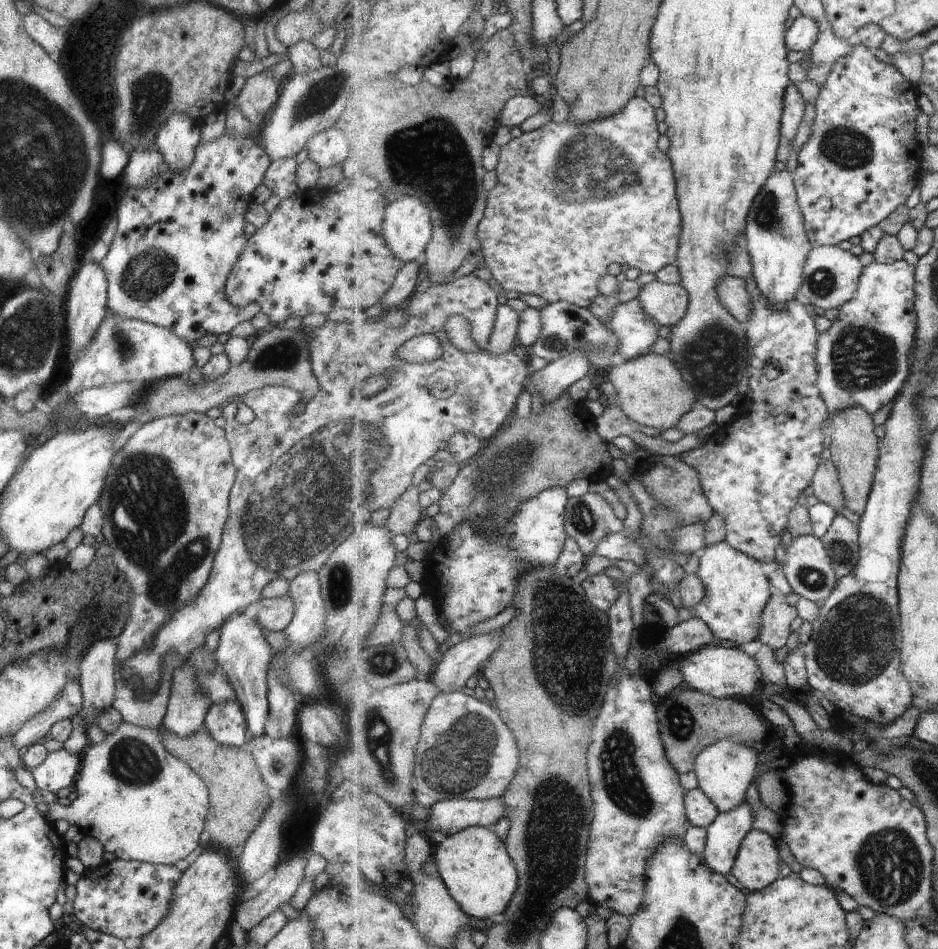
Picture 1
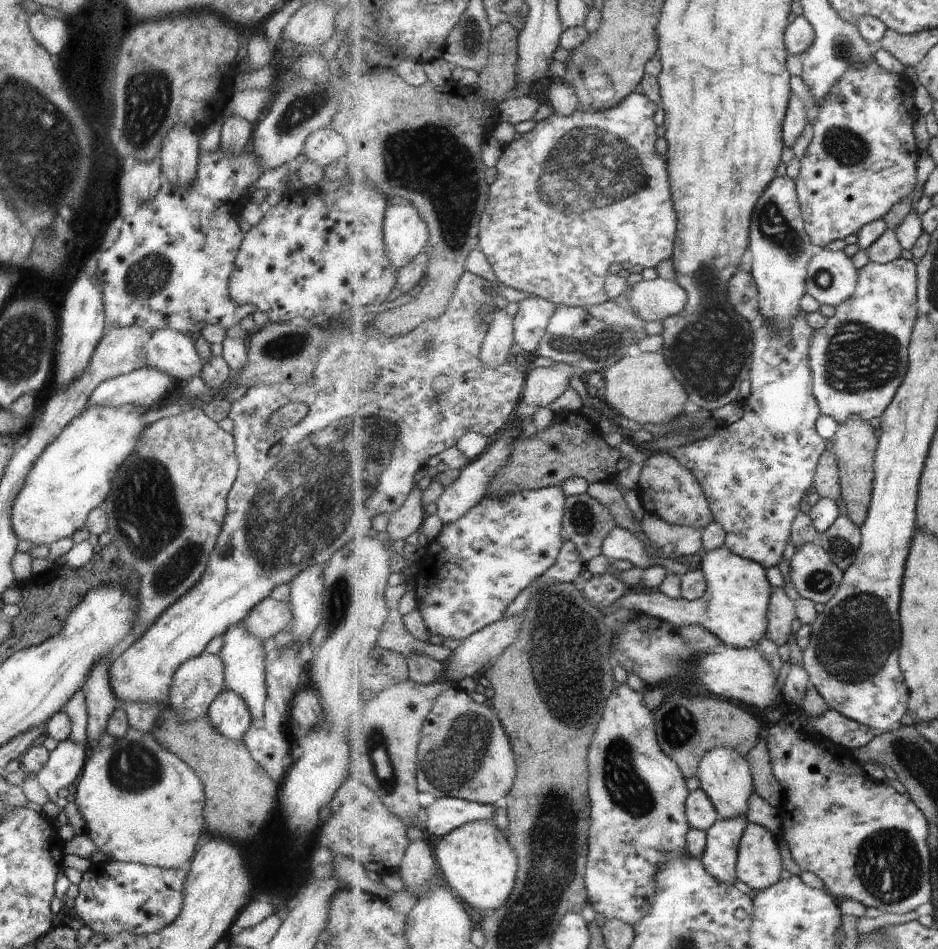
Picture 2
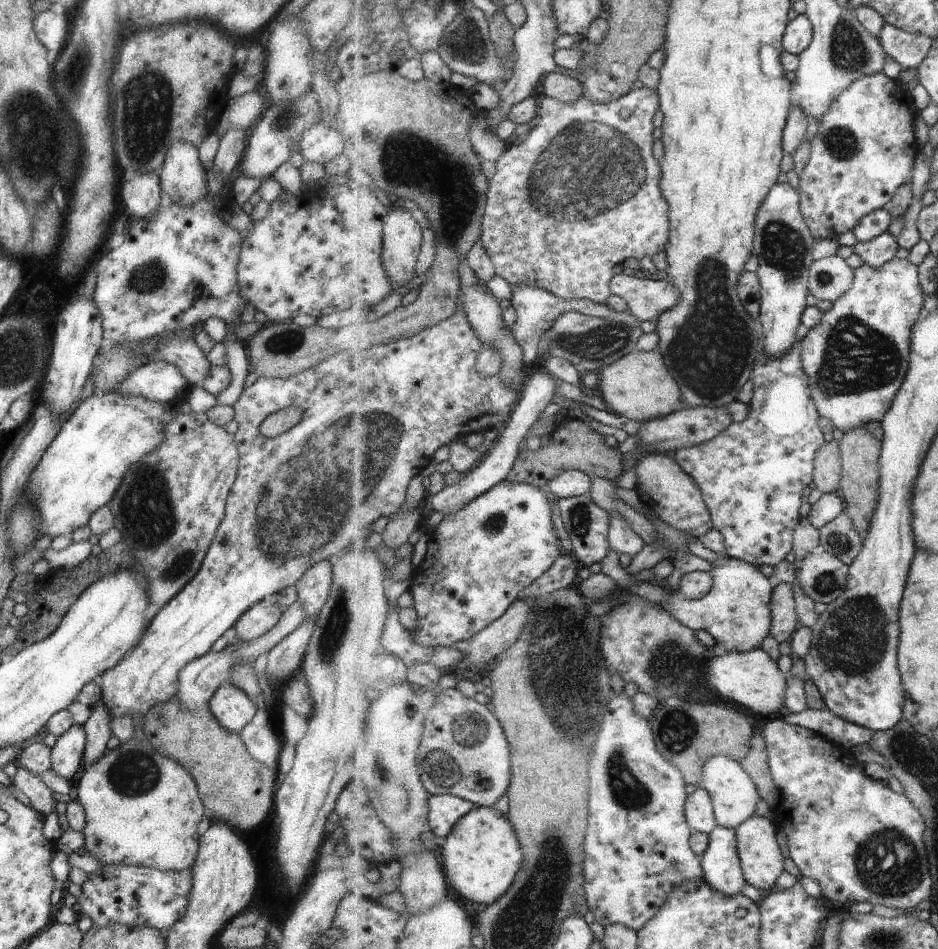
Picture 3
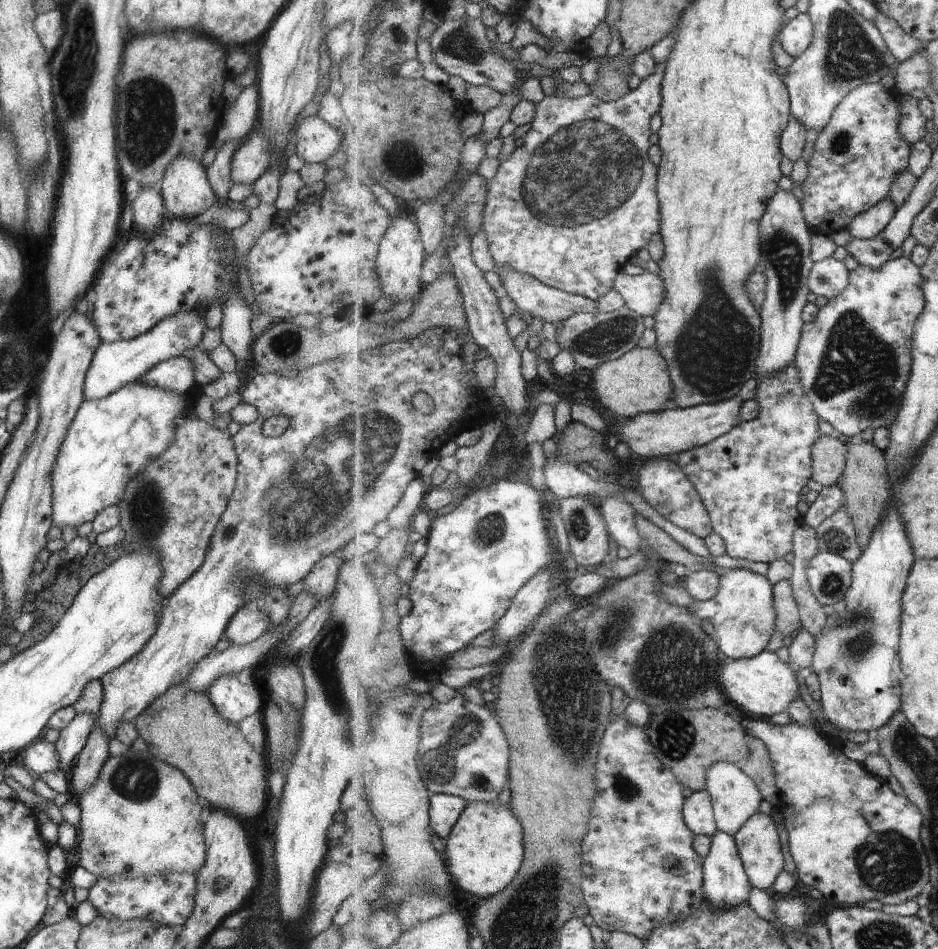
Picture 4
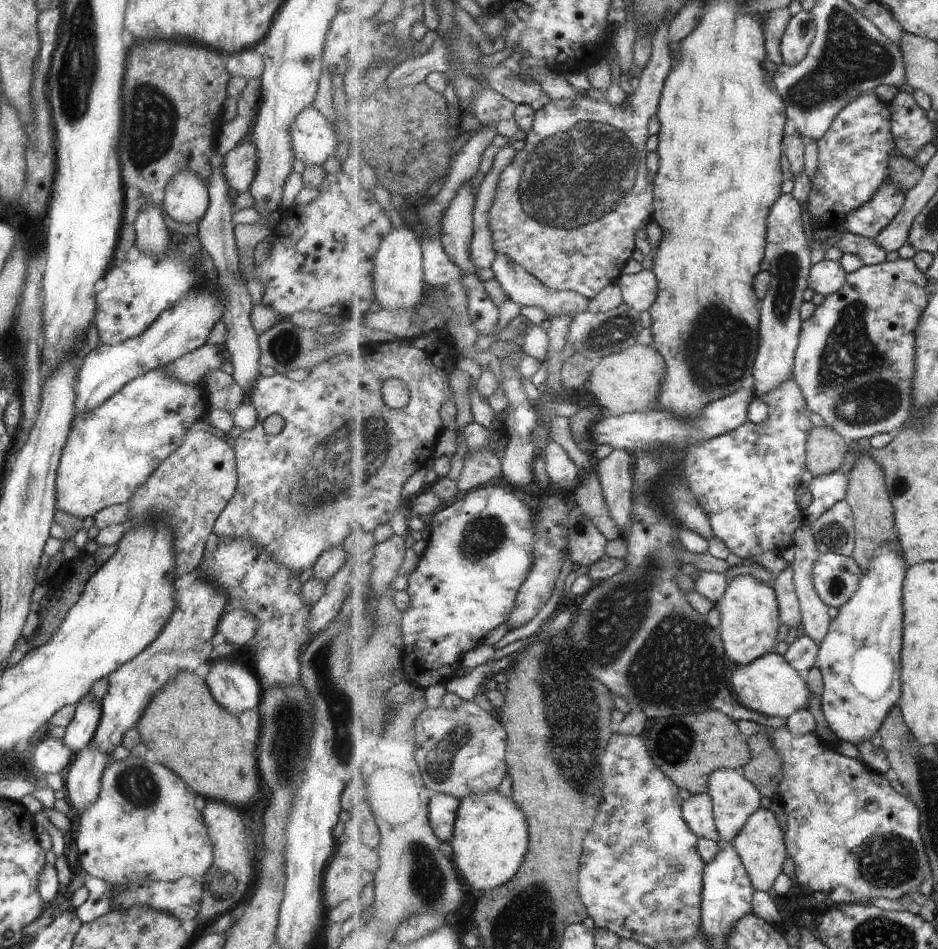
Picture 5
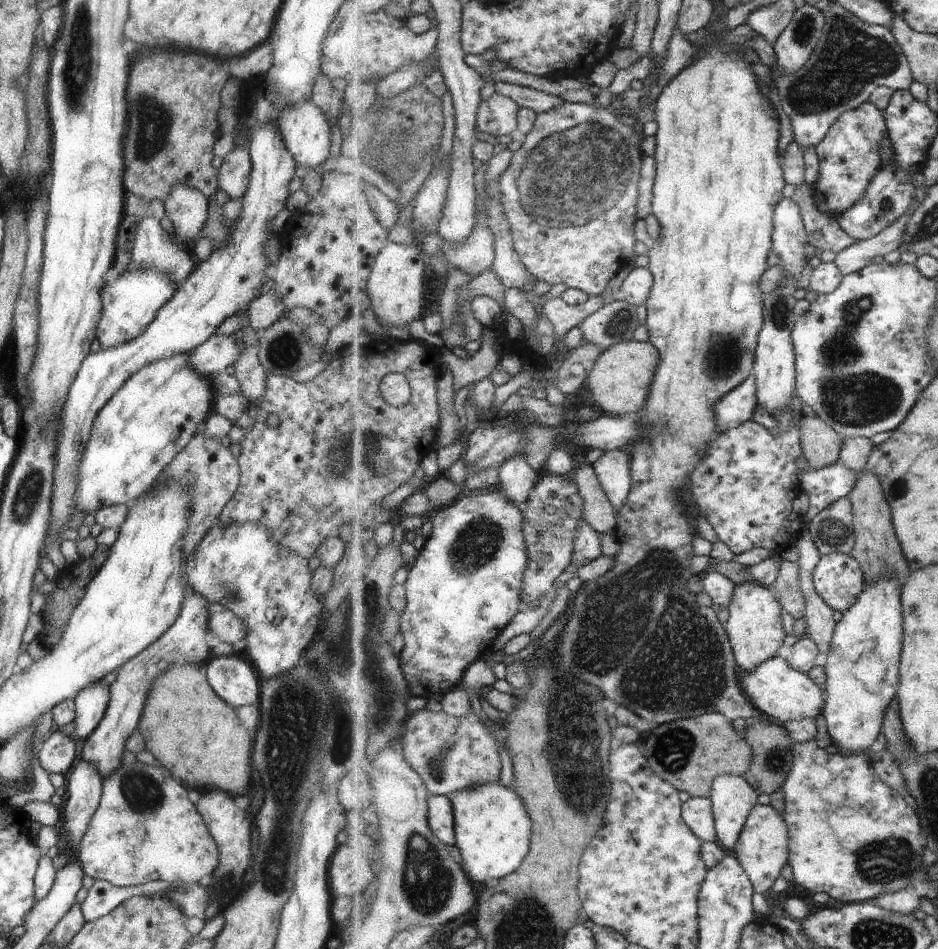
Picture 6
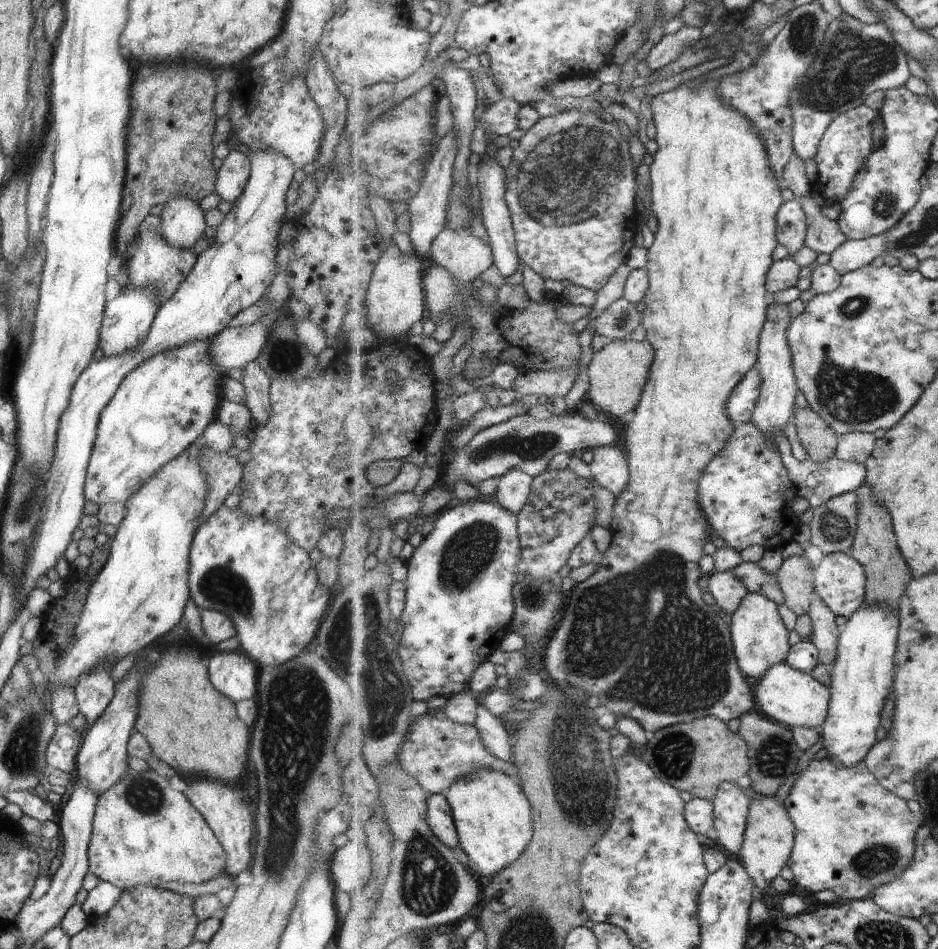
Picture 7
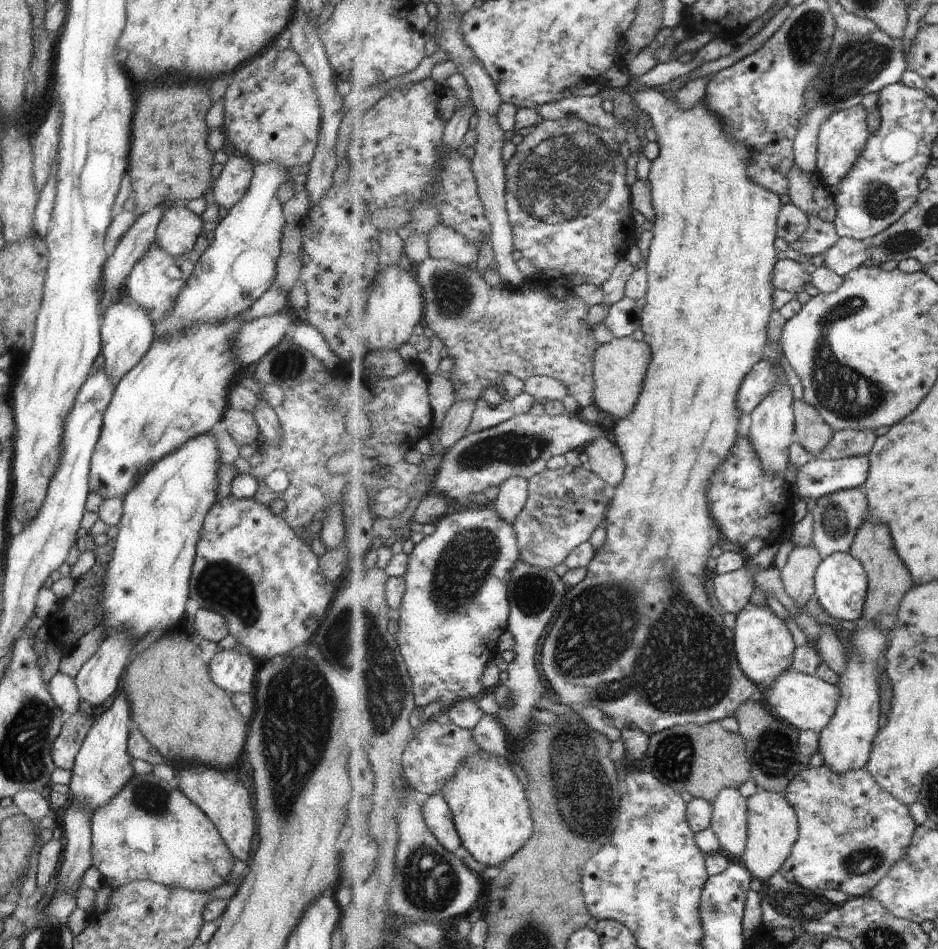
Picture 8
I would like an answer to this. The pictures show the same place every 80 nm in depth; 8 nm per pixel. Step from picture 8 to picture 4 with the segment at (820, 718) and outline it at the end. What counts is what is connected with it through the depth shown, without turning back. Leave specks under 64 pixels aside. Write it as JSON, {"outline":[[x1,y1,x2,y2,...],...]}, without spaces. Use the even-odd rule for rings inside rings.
{"outline":[[761,652,753,658,728,659,720,664,719,686,724,695,743,711,761,719,771,720,781,712,788,712,798,696,797,676,790,664,785,664,773,652]]}

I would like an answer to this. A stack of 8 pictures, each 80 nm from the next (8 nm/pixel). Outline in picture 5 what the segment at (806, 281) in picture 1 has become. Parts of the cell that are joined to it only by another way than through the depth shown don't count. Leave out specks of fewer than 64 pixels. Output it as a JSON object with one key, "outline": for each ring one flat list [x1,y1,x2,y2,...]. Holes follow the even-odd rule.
{"outline":[[822,260,815,264,810,273,810,289,827,298,837,294,847,284,847,272,839,262]]}

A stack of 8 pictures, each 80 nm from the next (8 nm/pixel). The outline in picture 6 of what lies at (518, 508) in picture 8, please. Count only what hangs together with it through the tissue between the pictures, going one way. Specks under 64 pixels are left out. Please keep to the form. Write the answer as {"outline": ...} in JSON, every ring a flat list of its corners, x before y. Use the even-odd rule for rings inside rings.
{"outline":[[523,454,511,456,500,465,500,480,498,489,507,496,507,500,513,500,515,504,526,503,529,492,534,490,537,484,538,473,531,468,527,458]]}

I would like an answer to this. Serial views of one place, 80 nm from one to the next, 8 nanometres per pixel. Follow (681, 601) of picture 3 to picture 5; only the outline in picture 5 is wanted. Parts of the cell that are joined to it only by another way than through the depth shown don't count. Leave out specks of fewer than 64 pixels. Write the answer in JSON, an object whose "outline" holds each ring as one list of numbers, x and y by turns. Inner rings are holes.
{"outline":[[745,574,733,577,723,600,717,604,713,603,713,609,719,612,719,634,730,664,751,664,773,652,779,643,782,620,775,590,754,576]]}

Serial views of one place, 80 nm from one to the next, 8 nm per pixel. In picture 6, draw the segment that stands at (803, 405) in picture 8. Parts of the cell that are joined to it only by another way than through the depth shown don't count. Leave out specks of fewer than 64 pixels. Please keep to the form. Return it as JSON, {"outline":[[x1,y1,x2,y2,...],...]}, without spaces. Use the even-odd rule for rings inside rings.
{"outline":[[802,416,803,455,814,469,838,463,844,440,845,438,821,417]]}

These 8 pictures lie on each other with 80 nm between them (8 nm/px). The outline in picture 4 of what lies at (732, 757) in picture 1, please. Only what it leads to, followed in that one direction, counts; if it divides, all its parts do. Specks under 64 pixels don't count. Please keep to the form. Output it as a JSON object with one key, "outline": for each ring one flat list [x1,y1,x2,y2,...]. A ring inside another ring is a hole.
{"outline":[[719,760,719,763,711,764,711,769,707,772,706,790,714,801,714,814,719,830,730,833,733,837,745,826,747,820,759,813,759,806,764,800,761,790,751,776,727,760]]}

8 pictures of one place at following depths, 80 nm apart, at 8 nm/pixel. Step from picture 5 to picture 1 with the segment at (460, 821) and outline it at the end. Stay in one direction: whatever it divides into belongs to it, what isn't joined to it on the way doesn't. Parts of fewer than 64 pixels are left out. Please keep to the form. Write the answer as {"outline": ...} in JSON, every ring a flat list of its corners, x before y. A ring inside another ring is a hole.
{"outline":[[469,827,464,831,456,832,454,835,447,835,444,841,434,848,435,864,437,870,451,896,462,906,462,909,475,918,490,918,503,914,510,906,511,899,518,890,519,873,507,845,492,828]]}

